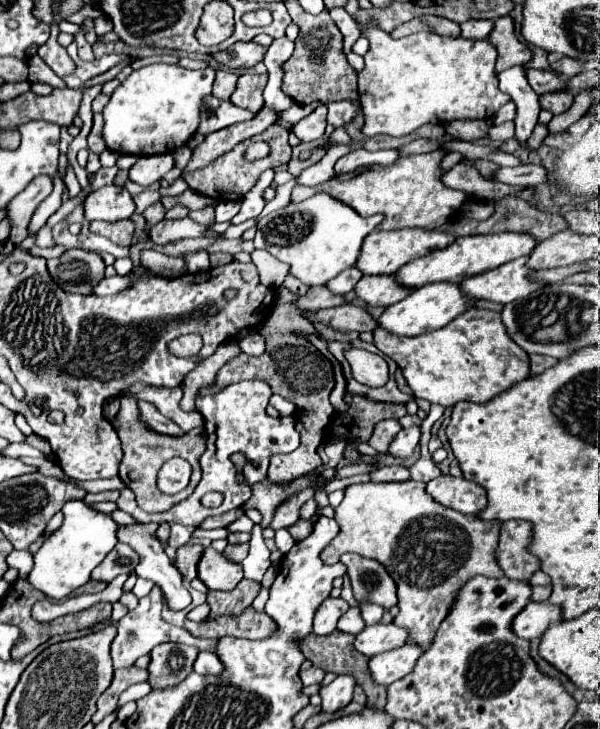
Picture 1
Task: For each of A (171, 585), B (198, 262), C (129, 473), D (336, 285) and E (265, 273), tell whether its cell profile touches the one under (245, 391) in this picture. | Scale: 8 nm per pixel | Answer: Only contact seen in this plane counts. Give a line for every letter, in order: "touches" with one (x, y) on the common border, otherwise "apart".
A: touches (148, 523)
B: apart
C: touches (182, 499)
D: apart
E: apart

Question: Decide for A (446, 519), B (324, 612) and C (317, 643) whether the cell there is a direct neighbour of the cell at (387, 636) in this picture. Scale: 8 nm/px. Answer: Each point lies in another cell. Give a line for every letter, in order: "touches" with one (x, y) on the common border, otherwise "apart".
A: touches (404, 628)
B: apart
C: touches (357, 649)

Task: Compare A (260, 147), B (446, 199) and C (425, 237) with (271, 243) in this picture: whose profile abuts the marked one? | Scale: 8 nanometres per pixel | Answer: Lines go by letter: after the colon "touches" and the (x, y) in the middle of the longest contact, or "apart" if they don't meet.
A: apart
B: touches (344, 204)
C: touches (361, 246)

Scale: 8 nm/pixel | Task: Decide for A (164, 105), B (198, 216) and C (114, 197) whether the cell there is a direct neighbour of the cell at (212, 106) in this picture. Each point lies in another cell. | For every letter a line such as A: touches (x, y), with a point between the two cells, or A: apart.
A: touches (202, 112)
B: apart
C: apart

